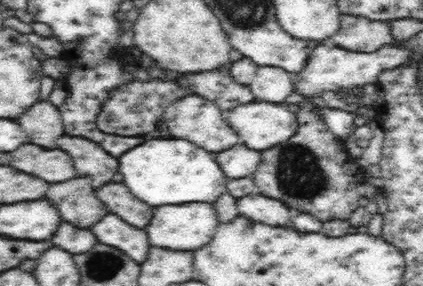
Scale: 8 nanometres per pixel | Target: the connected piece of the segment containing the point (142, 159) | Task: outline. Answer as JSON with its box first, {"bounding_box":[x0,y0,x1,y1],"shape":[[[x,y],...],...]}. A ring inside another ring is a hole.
{"bounding_box":[118,137,228,207],"shape":[[[166,137],[150,139],[150,141],[144,141],[142,145],[136,145],[126,155],[120,155],[118,161],[120,161],[120,175],[124,175],[124,185],[132,191],[132,195],[136,195],[138,199],[142,199],[144,203],[148,203],[152,207],[182,206],[189,203],[212,204],[218,201],[220,195],[224,195],[228,191],[228,176],[222,171],[221,165],[216,163],[214,155],[210,155],[208,151],[192,145],[185,139],[168,139]]]}

